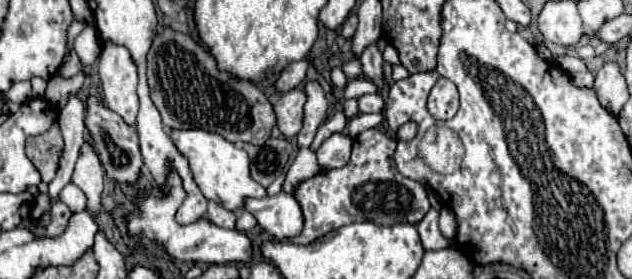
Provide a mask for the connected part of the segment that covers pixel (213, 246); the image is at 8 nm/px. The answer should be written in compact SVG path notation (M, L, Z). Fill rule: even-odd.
M170 169L166 179L164 179L164 187L168 189L168 193L162 191L162 187L158 185L156 189L142 193L136 197L134 201L134 211L126 213L126 229L130 237L146 237L152 243L158 243L162 249L166 249L166 253L178 261L194 261L194 263L246 263L252 257L252 243L250 239L240 233L240 231L230 231L230 229L222 229L218 225L214 225L212 221L208 221L208 217L200 217L198 221L190 223L190 225L180 225L176 221L176 211L182 207L186 191L182 187L182 179L180 175Z

